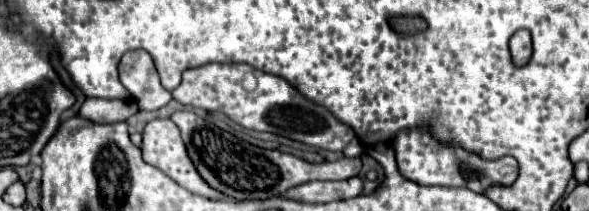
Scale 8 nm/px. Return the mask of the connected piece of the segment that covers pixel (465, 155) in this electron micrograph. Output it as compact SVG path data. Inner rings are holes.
M410 129L398 133L394 139L394 151L400 173L420 185L464 185L468 189L474 189L476 193L482 193L486 187L498 183L498 185L510 185L518 177L518 163L514 157L502 157L496 161L482 161L478 155L472 155L460 147L446 147L432 139L422 129Z

